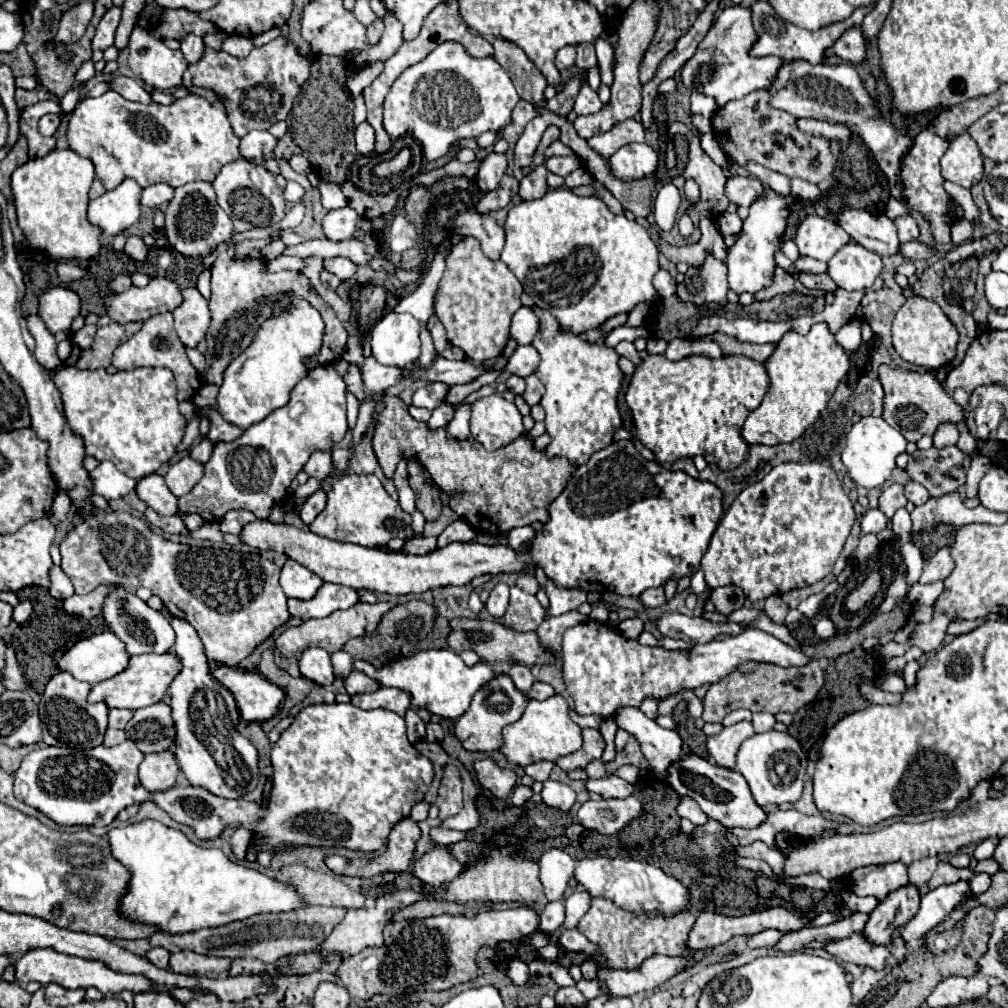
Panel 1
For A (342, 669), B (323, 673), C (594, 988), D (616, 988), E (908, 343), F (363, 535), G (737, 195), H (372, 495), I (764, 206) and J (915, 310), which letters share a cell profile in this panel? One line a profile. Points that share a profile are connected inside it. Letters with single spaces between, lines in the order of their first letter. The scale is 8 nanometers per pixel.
A
B
C
D
E J
F H
G
I

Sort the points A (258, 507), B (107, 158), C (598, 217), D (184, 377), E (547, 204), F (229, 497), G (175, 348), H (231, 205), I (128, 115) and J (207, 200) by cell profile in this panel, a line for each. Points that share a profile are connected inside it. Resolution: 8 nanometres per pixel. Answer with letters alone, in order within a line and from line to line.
A F
B I
C E
D G
H
J

